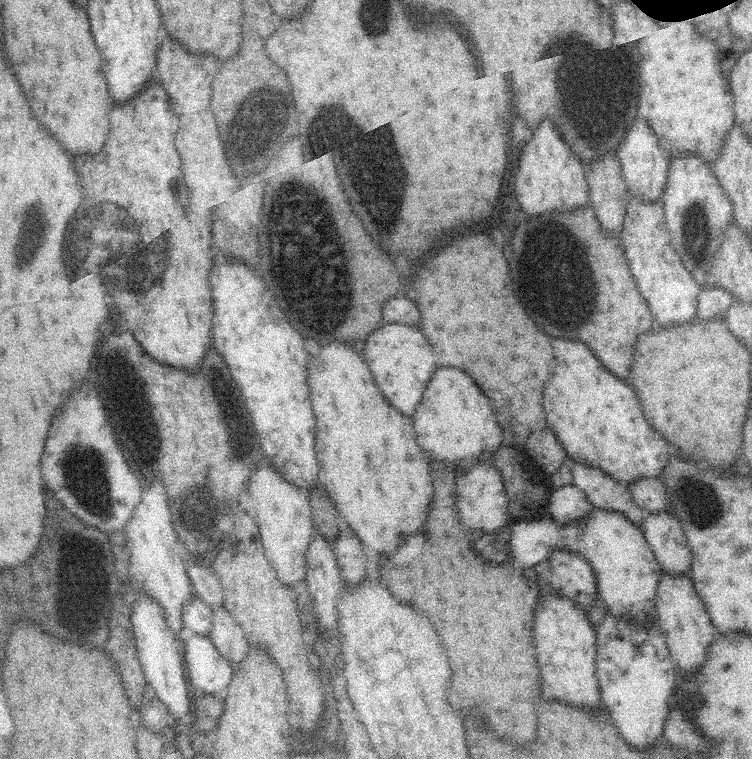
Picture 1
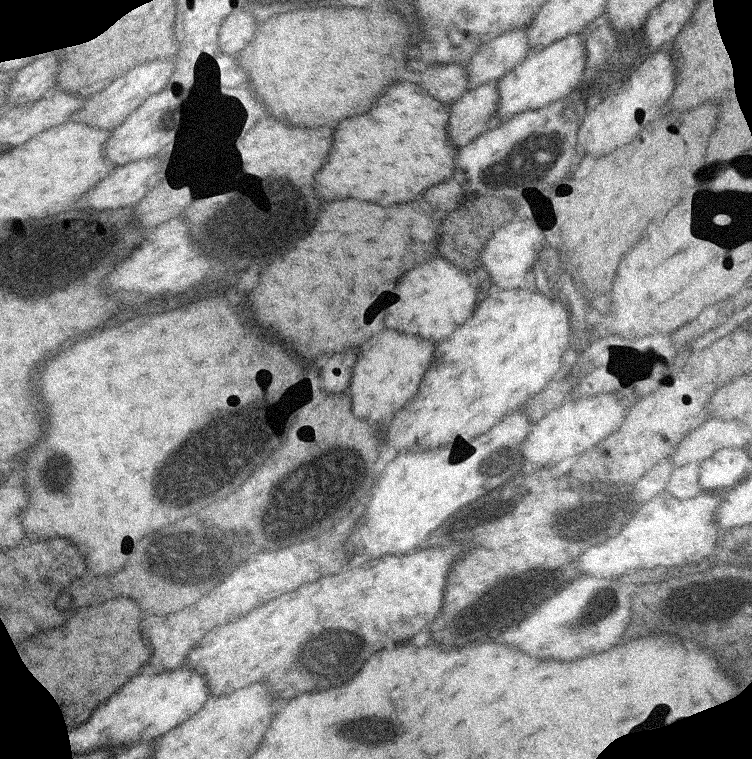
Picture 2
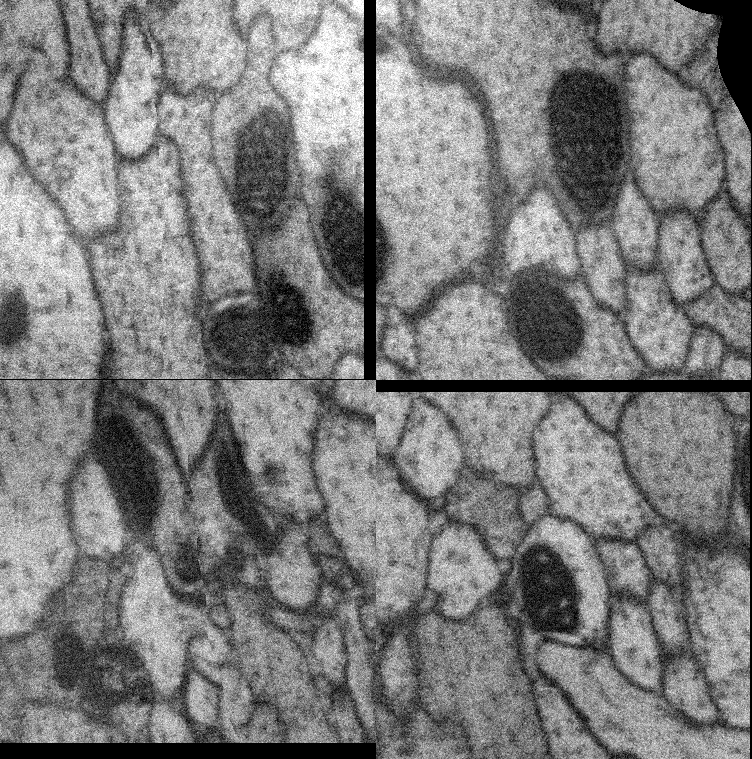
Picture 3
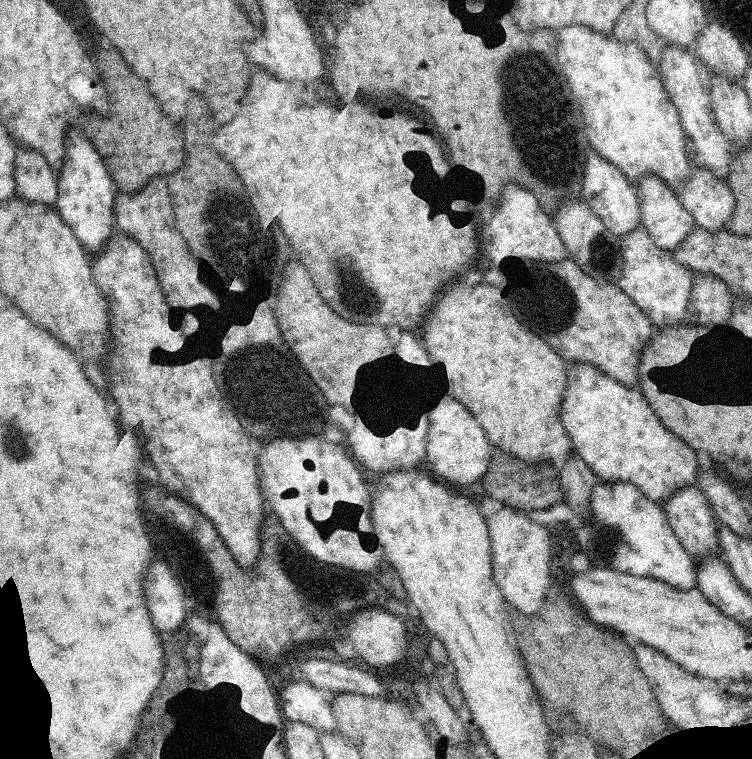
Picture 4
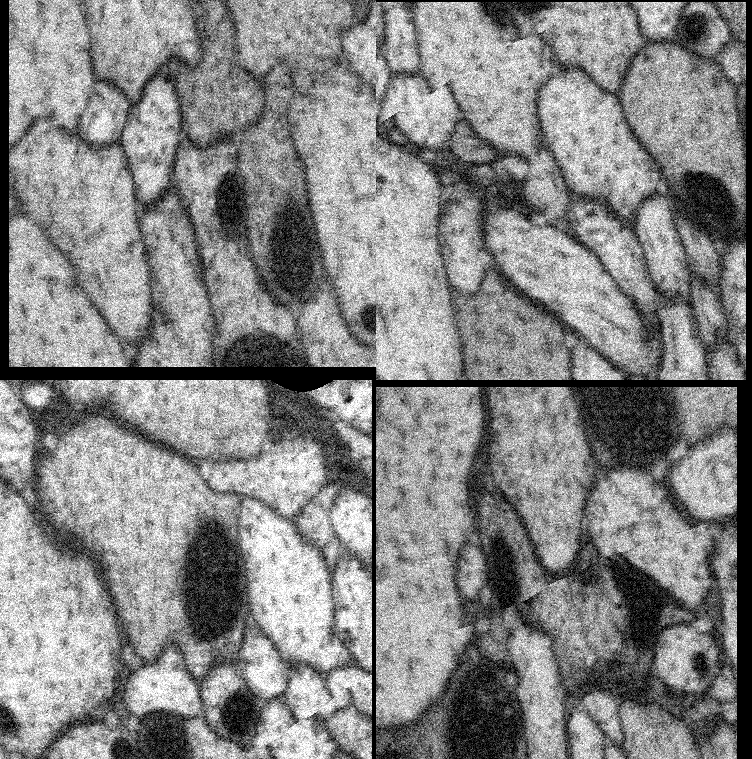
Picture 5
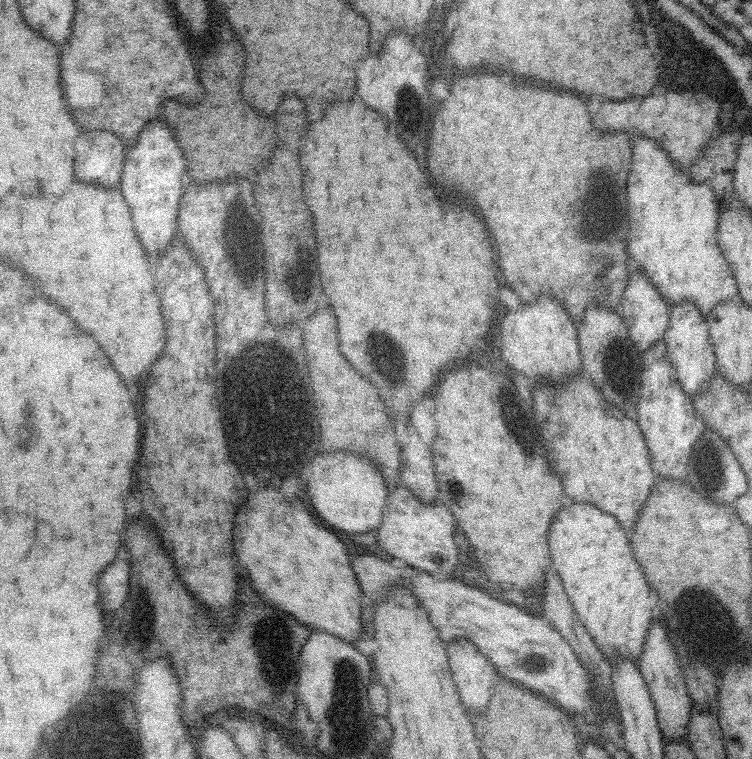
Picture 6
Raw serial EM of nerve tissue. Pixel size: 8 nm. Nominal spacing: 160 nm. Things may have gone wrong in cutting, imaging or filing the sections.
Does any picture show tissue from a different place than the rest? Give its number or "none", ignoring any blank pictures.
none

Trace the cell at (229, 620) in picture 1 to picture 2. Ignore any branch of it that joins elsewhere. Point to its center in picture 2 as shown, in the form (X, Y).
(700, 443)

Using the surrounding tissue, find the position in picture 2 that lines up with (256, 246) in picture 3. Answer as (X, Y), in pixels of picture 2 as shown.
(290, 528)

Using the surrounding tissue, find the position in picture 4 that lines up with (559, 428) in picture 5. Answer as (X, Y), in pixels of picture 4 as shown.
(229, 451)

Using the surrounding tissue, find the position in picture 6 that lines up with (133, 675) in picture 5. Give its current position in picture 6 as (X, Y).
(508, 285)

